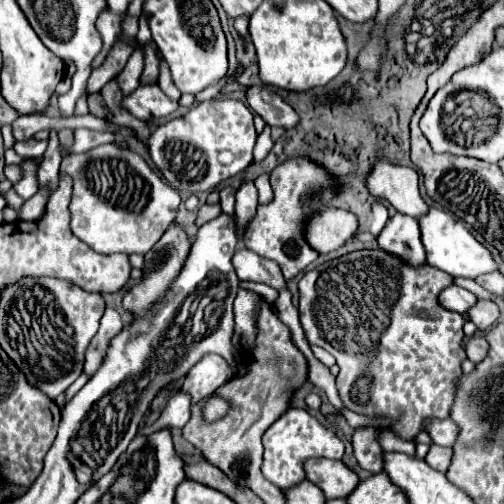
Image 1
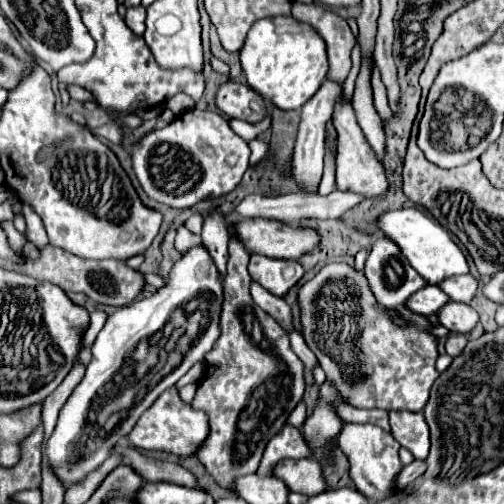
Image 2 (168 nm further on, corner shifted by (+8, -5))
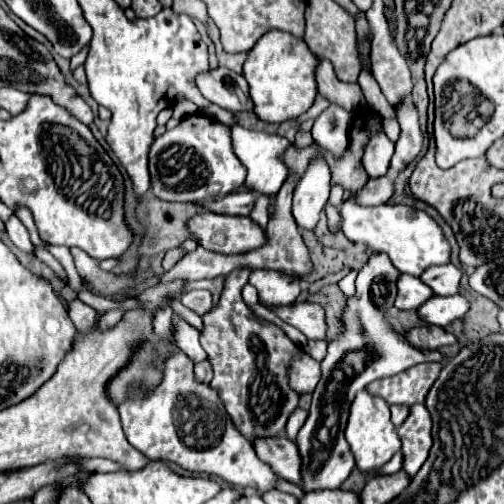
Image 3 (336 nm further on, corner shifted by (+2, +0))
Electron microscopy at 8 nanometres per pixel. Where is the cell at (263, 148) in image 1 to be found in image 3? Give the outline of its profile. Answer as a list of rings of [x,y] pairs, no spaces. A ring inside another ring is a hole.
[[[232,126],[232,144],[234,152],[240,158],[240,162],[246,166],[248,176],[246,176],[246,186],[250,190],[256,190],[260,194],[274,194],[280,190],[282,182],[288,176],[286,162],[282,162],[282,156],[286,154],[286,148],[292,146],[292,142],[284,136],[278,134],[268,134],[268,132],[254,132],[246,130],[242,126]]]

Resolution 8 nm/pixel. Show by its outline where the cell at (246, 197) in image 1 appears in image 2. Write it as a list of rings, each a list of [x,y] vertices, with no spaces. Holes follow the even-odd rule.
[[[232,241],[228,245],[230,259],[228,259],[228,273],[224,279],[224,303],[220,313],[220,337],[216,339],[214,347],[206,353],[206,375],[200,379],[196,397],[192,401],[194,409],[204,409],[210,417],[210,437],[200,447],[196,455],[208,473],[222,485],[224,489],[232,491],[232,477],[242,477],[242,473],[254,473],[260,465],[262,453],[268,441],[286,425],[288,415],[300,403],[304,395],[304,363],[290,347],[288,333],[268,317],[262,309],[252,305],[248,297],[250,275],[248,275],[248,253],[240,247],[240,241]]]

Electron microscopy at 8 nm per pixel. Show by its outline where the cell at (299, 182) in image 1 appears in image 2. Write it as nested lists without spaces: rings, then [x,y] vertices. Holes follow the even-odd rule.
[[[250,257],[248,271],[252,281],[260,283],[266,291],[270,291],[276,297],[284,297],[288,289],[294,287],[304,275],[300,263],[270,257]]]

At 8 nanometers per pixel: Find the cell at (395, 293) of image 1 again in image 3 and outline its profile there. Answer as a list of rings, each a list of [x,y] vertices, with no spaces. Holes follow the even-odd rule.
[[[422,362],[414,368],[408,368],[406,372],[400,372],[398,376],[374,380],[374,384],[368,384],[366,390],[370,394],[376,394],[384,398],[388,404],[416,404],[424,402],[426,392],[438,378],[438,372],[442,370],[440,362]]]

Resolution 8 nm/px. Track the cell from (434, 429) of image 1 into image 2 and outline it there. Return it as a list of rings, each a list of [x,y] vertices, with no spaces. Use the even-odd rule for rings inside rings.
[[[390,411],[390,425],[394,439],[408,447],[414,459],[426,459],[430,449],[430,433],[422,413],[412,411]]]

